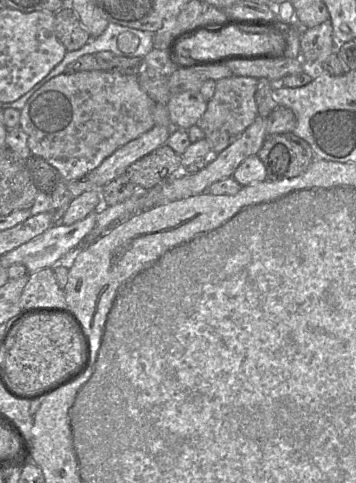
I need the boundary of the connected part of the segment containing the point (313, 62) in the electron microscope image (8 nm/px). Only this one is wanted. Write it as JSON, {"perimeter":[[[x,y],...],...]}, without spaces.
{"perimeter":[[[330,20],[318,26],[307,28],[300,38],[299,58],[303,71],[312,79],[326,73],[323,63],[335,51],[336,39]]]}

